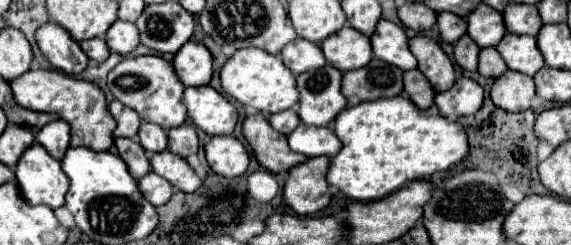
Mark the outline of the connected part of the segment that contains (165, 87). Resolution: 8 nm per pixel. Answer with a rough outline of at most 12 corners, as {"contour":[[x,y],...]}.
{"contour":[[160,56],[108,74],[116,100],[164,130],[186,122],[184,86]]}

